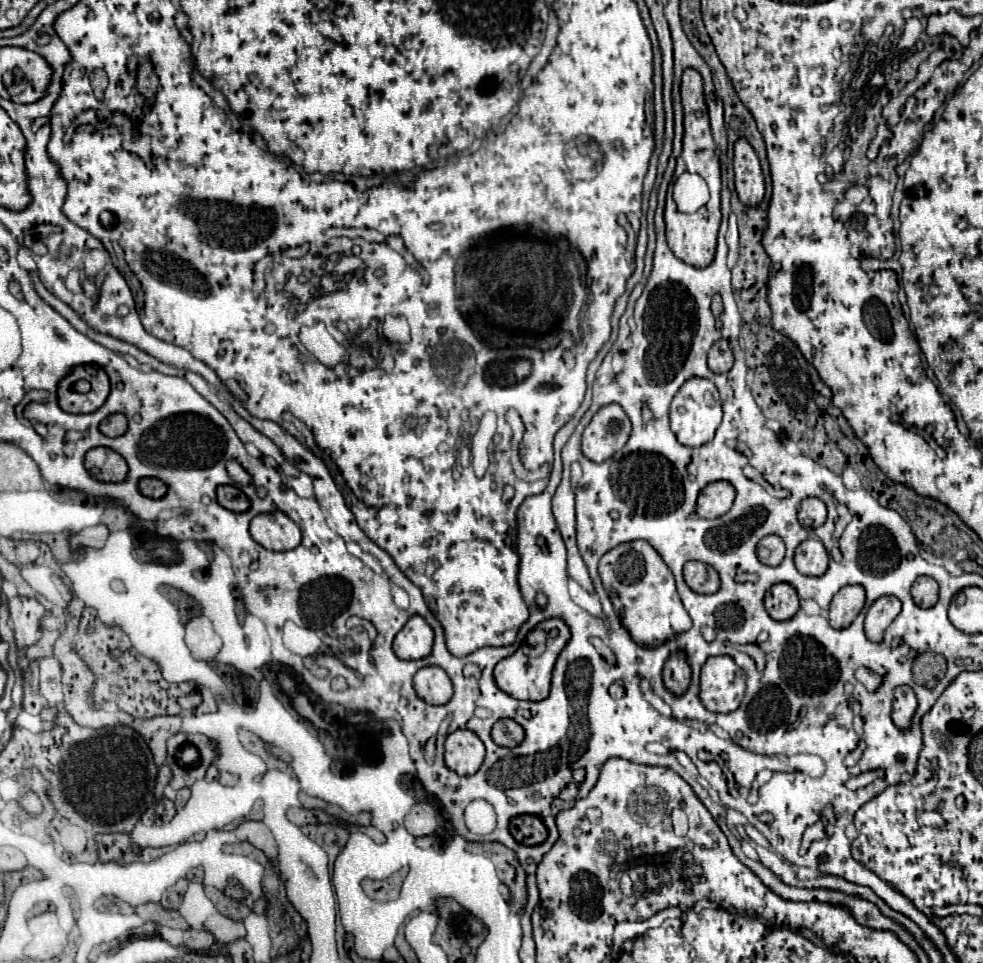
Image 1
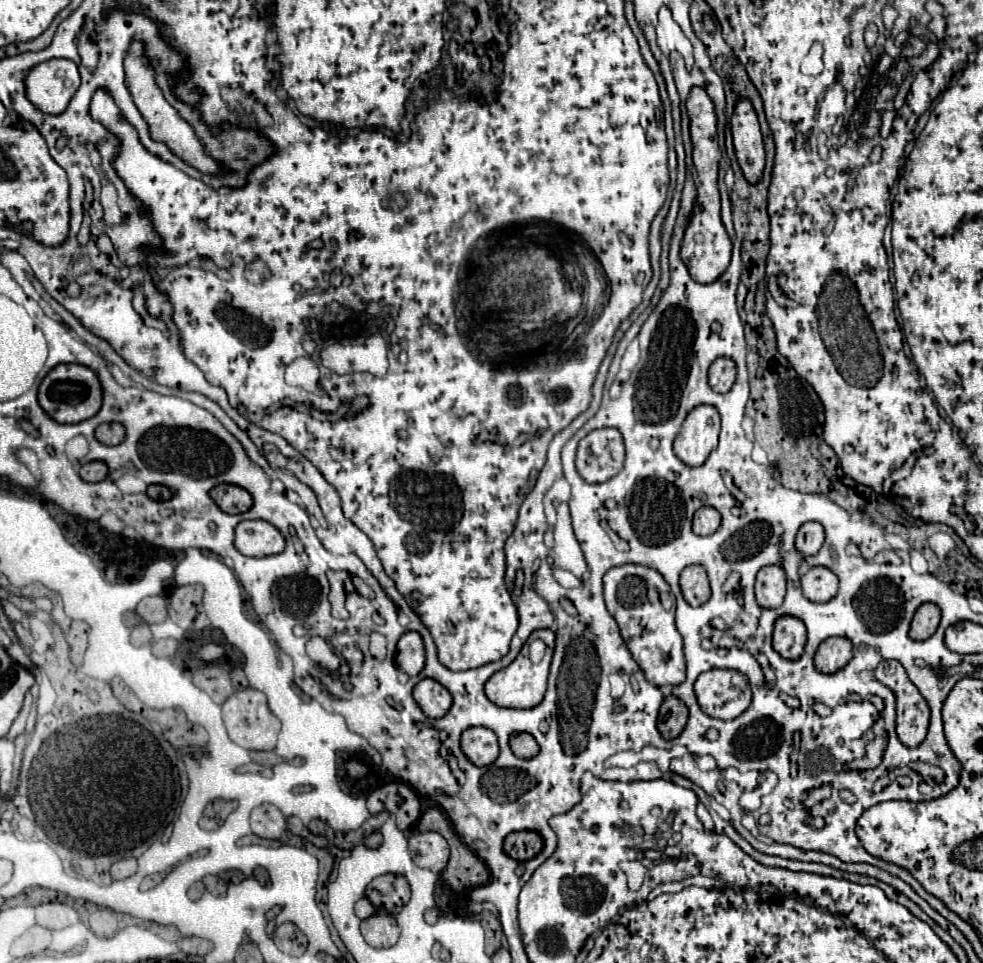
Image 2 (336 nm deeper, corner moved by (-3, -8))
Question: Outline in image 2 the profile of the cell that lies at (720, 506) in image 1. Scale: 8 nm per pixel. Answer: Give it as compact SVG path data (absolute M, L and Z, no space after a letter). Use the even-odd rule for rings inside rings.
M701 508L695 512L695 518L693 518L693 532L699 534L699 536L709 536L713 534L717 528L721 526L721 514L715 510L715 508Z

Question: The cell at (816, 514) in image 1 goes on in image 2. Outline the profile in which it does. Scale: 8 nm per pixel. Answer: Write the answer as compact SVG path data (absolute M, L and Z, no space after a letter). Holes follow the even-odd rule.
M807 522L799 528L797 538L795 538L795 548L801 556L813 556L819 552L819 548L823 546L825 540L825 532L823 526L817 522Z

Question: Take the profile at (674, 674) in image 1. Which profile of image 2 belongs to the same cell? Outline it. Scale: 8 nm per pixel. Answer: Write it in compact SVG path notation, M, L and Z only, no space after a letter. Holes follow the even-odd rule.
M667 696L661 710L659 710L659 722L657 722L657 728L659 728L661 736L665 740L677 738L687 724L687 716L689 716L687 706L679 698Z

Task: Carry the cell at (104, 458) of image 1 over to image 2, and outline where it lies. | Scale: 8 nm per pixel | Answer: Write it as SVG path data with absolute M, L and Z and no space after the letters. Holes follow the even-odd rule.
M87 462L87 464L81 466L79 476L85 482L101 482L107 476L107 464L103 464L103 462Z

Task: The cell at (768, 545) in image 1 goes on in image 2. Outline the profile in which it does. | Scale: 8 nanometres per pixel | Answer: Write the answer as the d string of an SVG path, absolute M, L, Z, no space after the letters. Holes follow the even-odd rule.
M765 566L757 574L755 598L763 608L779 608L785 598L785 572L781 566Z

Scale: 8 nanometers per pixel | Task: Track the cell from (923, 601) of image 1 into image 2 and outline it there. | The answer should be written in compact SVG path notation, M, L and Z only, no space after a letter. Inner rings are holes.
M921 604L913 616L909 636L913 640L927 640L935 634L941 620L941 610L935 604Z

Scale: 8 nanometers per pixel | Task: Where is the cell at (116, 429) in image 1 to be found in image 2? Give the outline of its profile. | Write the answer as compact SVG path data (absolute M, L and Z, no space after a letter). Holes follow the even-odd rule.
M119 422L101 424L101 426L97 426L97 430L95 430L95 438L97 438L101 444L117 446L117 444L125 438L125 428L123 428Z

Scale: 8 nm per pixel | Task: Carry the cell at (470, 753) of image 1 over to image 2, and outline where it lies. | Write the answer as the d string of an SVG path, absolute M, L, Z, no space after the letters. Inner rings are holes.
M483 726L467 728L461 736L461 748L475 766L489 766L499 756L499 744L495 732Z

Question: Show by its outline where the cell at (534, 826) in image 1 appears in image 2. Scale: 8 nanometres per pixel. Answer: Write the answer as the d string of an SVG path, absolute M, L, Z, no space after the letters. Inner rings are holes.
M529 830L513 832L503 842L505 854L511 856L513 860L519 860L519 862L537 856L541 852L541 848L543 848L541 836L537 832L529 832Z

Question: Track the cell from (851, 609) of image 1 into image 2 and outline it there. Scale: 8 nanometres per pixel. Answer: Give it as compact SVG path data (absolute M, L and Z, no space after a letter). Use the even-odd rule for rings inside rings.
M841 636L827 638L825 642L819 644L815 652L815 666L823 674L833 674L839 668L843 668L851 660L851 656L853 656L853 646L847 638Z

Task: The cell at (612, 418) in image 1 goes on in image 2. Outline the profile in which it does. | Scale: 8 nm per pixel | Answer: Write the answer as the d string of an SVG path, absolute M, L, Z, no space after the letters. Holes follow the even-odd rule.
M599 428L589 432L577 448L577 472L591 484L613 478L625 460L623 438L615 428Z

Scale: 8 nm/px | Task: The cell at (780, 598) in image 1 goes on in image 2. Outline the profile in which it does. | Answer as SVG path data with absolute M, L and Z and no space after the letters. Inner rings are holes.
M781 616L773 628L773 650L787 660L797 660L807 642L805 624L793 616Z

